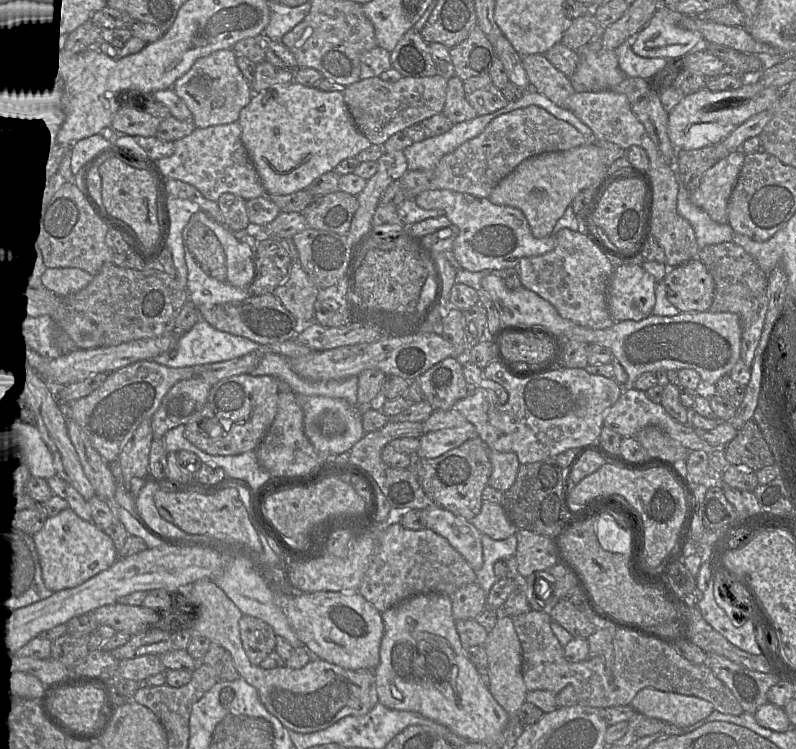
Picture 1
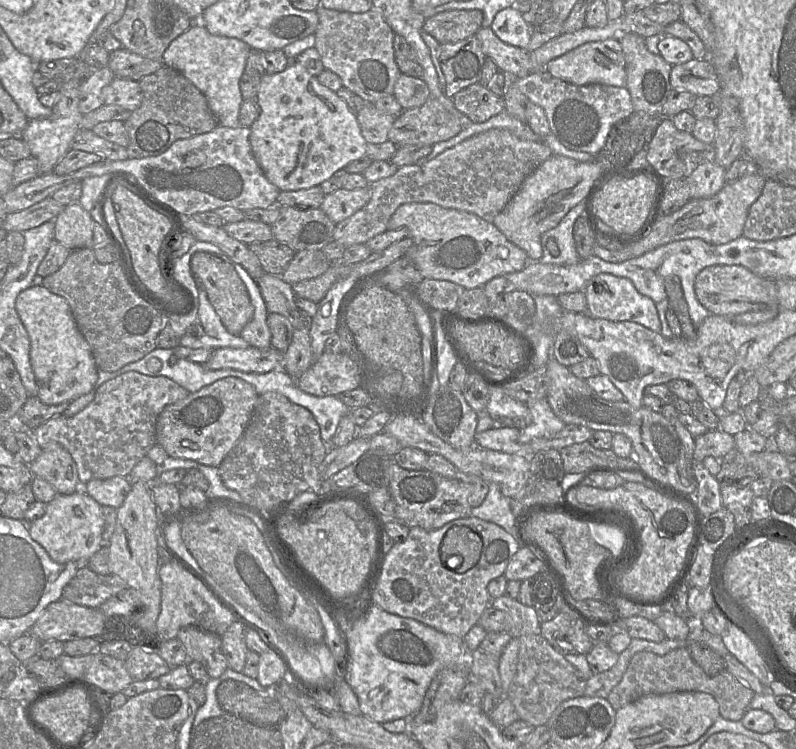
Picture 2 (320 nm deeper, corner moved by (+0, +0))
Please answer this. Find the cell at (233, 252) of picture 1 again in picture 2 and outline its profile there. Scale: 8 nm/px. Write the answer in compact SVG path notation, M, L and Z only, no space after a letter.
M231 261L233 268L246 286L251 304L254 307L252 320L244 327L240 336L251 347L266 349L271 347L271 332L267 325L268 310L261 296L257 282L238 263Z

